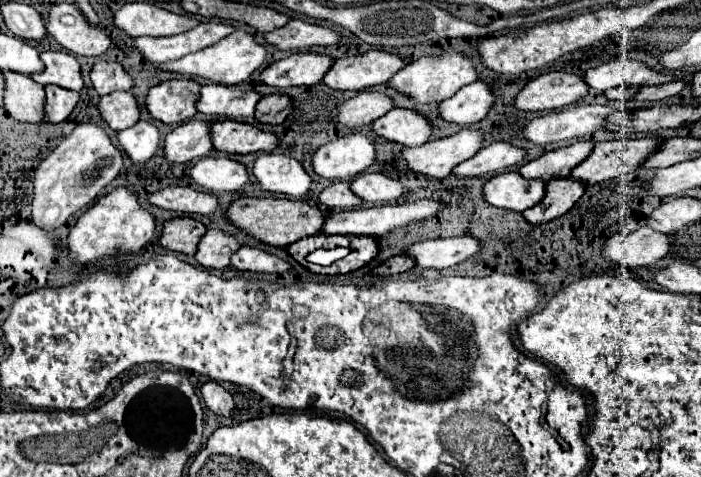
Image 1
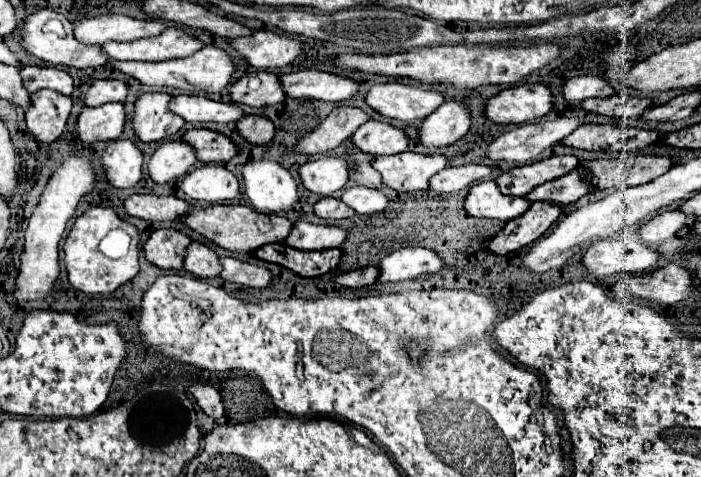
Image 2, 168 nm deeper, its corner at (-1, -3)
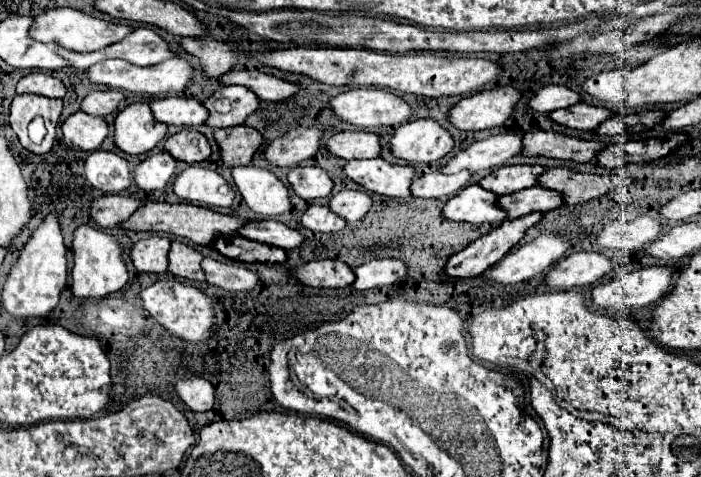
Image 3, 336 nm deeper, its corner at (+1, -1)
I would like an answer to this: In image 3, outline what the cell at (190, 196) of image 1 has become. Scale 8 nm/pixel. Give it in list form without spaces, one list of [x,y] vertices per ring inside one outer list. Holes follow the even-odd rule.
[[[104,195],[92,203],[92,219],[102,227],[116,227],[132,217],[144,203],[124,195]]]

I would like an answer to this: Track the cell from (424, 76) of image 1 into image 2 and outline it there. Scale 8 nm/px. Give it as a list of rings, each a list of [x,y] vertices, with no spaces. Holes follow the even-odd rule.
[[[390,81],[382,85],[372,85],[364,95],[364,101],[370,109],[380,113],[386,119],[398,119],[402,123],[410,123],[416,119],[424,119],[446,99],[442,93],[426,89],[414,83]]]

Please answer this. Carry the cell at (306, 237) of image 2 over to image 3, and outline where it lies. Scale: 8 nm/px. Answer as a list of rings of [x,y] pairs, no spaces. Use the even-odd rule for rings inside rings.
[[[258,221],[258,223],[248,223],[246,229],[240,231],[242,237],[252,239],[252,241],[260,241],[266,245],[274,245],[280,247],[284,251],[292,251],[296,247],[300,247],[304,243],[304,235],[296,229],[286,227],[280,221]]]

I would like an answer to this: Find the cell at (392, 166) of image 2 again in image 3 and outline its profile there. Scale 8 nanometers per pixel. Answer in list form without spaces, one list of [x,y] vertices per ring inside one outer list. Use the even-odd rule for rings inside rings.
[[[382,157],[376,159],[352,159],[346,161],[344,173],[368,191],[388,197],[410,197],[410,185],[418,175],[412,165],[388,163]]]

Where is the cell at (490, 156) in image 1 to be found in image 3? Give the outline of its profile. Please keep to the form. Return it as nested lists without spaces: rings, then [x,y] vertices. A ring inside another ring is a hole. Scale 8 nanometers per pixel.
[[[460,171],[454,175],[446,173],[428,173],[418,177],[412,183],[412,195],[424,197],[424,199],[442,199],[442,197],[454,197],[460,189],[468,185],[472,177],[472,171]]]

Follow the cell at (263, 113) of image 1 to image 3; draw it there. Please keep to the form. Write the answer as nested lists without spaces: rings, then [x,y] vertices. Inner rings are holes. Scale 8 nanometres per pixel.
[[[246,125],[216,129],[214,137],[222,149],[222,161],[230,167],[248,165],[262,143],[262,135]]]

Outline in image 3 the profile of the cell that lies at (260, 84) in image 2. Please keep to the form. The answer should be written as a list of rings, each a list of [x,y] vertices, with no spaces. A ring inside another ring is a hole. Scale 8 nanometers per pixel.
[[[224,85],[204,101],[204,107],[210,111],[206,125],[214,129],[240,125],[258,105],[260,99],[252,89],[244,89],[244,85]]]

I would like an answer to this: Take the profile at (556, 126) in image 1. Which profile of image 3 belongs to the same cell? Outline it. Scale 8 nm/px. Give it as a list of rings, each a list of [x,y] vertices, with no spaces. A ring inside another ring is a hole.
[[[498,133],[488,139],[476,141],[460,151],[450,163],[446,163],[442,171],[456,173],[462,169],[472,169],[474,173],[478,173],[502,167],[506,161],[522,153],[522,139],[524,133]]]

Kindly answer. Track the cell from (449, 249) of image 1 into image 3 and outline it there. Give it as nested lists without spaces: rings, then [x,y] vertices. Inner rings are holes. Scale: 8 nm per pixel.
[[[374,259],[370,263],[356,267],[354,273],[356,281],[352,287],[358,291],[366,291],[402,281],[408,273],[408,265],[402,259]]]

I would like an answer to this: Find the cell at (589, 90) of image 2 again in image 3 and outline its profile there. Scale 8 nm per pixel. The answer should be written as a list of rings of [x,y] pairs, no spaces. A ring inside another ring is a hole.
[[[546,85],[542,87],[530,101],[530,107],[540,113],[552,113],[556,109],[564,109],[580,103],[582,97],[574,89],[566,85]]]

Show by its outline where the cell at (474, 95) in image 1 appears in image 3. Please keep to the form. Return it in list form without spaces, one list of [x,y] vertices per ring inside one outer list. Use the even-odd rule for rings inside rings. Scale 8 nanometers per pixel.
[[[416,119],[400,125],[392,139],[392,153],[408,163],[432,163],[454,147],[452,135],[436,119]]]

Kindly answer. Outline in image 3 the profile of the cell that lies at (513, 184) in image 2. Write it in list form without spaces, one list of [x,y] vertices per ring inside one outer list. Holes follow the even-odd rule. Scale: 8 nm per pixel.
[[[512,165],[512,167],[500,167],[492,173],[488,173],[480,185],[484,189],[494,191],[496,195],[508,195],[508,193],[516,193],[520,189],[526,187],[534,187],[538,185],[538,177],[544,173],[546,169],[540,165]]]

